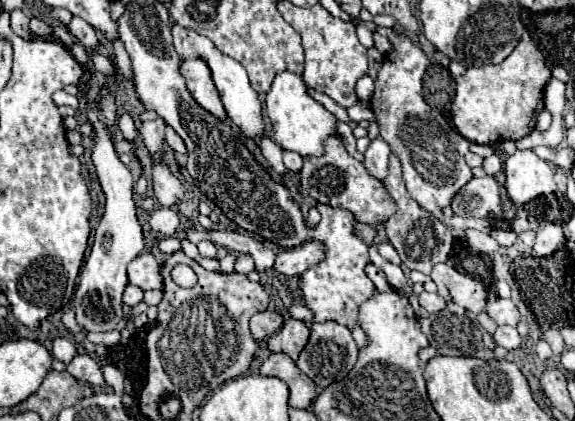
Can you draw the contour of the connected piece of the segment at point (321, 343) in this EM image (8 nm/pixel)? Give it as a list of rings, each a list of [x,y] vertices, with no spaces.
[[[326,321],[326,323],[312,325],[310,339],[308,339],[306,347],[302,349],[296,365],[300,367],[300,371],[304,371],[316,383],[318,389],[324,389],[330,383],[344,379],[346,373],[354,367],[356,357],[358,357],[358,347],[356,347],[356,341],[352,339],[350,329],[336,321]]]

